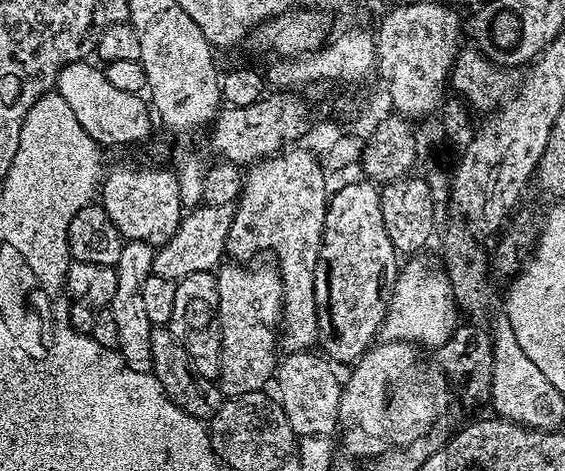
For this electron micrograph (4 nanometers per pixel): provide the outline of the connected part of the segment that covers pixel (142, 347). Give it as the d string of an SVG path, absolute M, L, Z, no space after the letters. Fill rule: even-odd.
M128 242L122 256L118 256L115 264L116 281L112 287L110 309L114 316L114 324L118 324L118 347L126 364L135 370L151 371L152 349L150 336L152 335L152 321L146 316L146 307L142 300L142 284L152 273L152 256L154 250L147 242Z

